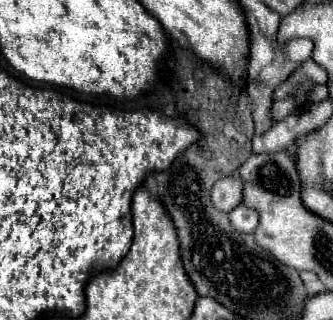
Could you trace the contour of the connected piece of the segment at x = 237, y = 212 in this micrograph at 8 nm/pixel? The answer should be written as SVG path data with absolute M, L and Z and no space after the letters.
M238 204L238 208L234 208L228 216L232 226L238 228L238 232L254 232L258 226L258 212L248 208L246 204Z

